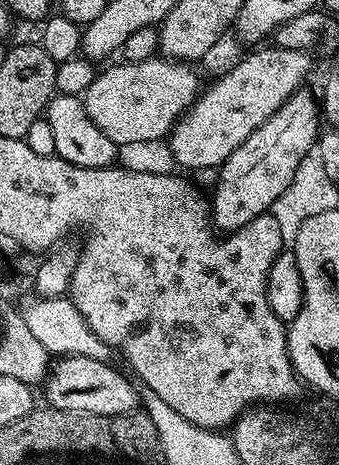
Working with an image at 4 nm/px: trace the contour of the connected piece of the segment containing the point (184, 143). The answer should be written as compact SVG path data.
M263 49L248 53L251 54L248 58L225 71L175 122L165 145L171 149L171 158L177 165L187 170L222 166L234 150L241 148L241 144L306 83L303 81L311 70L312 57L308 51Z

